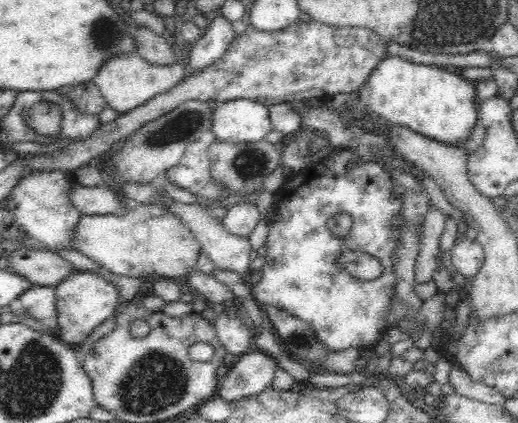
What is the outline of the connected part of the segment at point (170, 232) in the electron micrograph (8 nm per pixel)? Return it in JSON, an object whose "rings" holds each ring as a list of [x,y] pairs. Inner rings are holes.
{"rings":[[[133,205],[125,216],[115,214],[89,215],[81,213],[69,246],[93,260],[104,270],[118,276],[141,278],[162,276],[176,279],[197,264],[199,244],[194,235],[162,205],[138,208]]]}

